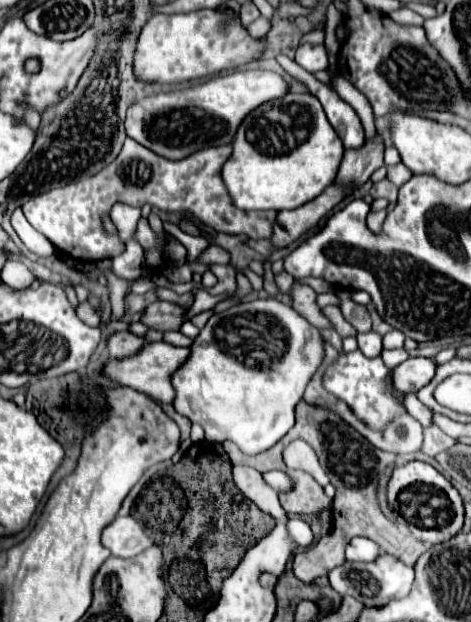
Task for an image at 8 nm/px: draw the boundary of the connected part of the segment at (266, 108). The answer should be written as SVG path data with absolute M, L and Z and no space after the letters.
M288 93L284 97L266 101L248 113L242 125L236 131L232 141L232 155L222 167L222 181L228 189L228 195L234 207L242 211L258 211L258 209L296 209L312 199L316 199L328 185L332 185L344 147L328 117L320 105L320 101L310 93Z

